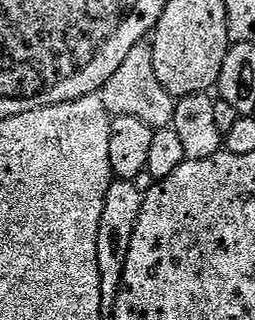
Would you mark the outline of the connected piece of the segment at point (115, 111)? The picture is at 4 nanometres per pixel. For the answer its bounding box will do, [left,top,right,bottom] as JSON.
[101,40,177,131]

